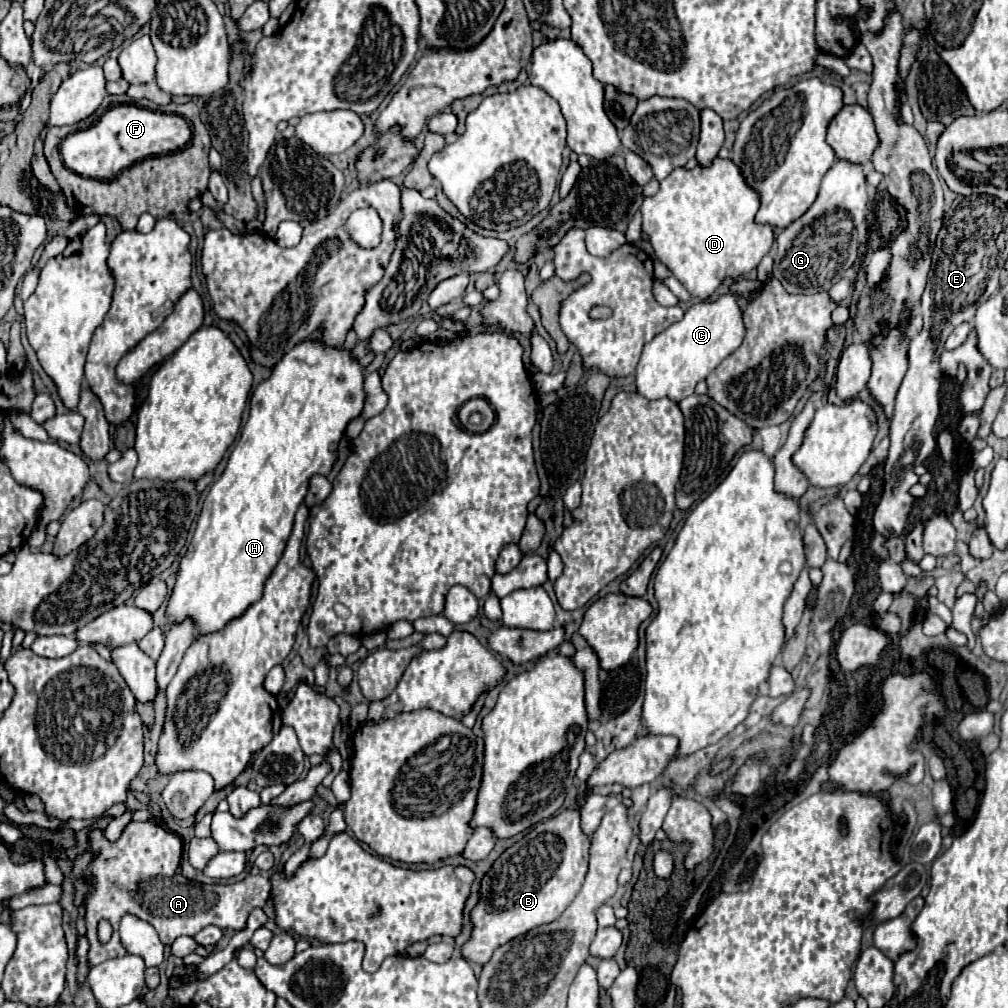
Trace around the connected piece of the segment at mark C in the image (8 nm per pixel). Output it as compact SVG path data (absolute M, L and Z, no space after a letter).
M722 296L716 302L694 304L680 322L668 326L644 346L636 366L638 394L648 400L684 400L686 396L694 394L694 386L700 380L704 380L728 354L732 354L742 344L742 338L744 324L736 296Z

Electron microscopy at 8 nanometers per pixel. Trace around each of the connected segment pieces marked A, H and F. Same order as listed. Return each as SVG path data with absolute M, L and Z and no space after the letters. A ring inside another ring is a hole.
M130 822L116 842L108 842L98 830L90 832L90 840L90 850L74 862L76 906L86 904L84 920L90 938L90 966L126 954L118 936L118 922L126 912L150 922L158 930L160 942L170 946L178 936L194 936L210 924L222 930L242 930L252 908L264 906L270 898L270 880L262 876L246 876L234 884L200 884L186 880L178 874L182 840L154 822ZM90 876L96 878L92 886L86 882ZM102 918L114 928L106 944L98 940L98 922Z
M320 332L292 348L272 368L270 378L258 384L250 398L250 418L240 432L240 440L228 458L226 470L212 484L202 504L192 542L186 550L186 556L180 560L176 584L166 604L170 624L192 620L196 634L208 636L220 632L228 622L242 616L250 604L262 598L264 584L278 564L292 532L294 514L304 502L310 476L330 472L346 424L362 412L362 384L364 376L360 364L350 360L350 352L334 350L320 342Z
M118 104L112 106L90 128L66 136L64 142L60 144L60 152L66 168L74 170L76 174L82 174L86 178L110 180L116 174L120 174L124 168L148 156L160 156L182 150L188 144L190 136L192 132L188 122L178 114L152 112L136 104Z

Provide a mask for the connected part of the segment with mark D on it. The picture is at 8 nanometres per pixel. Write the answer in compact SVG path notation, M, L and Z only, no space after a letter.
M716 158L706 170L700 166L694 170L672 170L670 176L660 182L660 190L654 196L644 198L640 210L644 218L642 228L646 234L650 234L654 258L662 262L672 272L672 276L676 276L682 286L700 300L708 300L724 278L736 280L754 270L774 242L772 226L760 226L754 222L754 214L758 212L758 194L746 186L734 162L722 158Z

